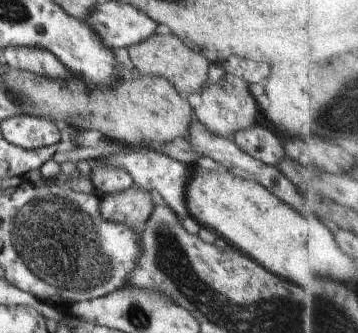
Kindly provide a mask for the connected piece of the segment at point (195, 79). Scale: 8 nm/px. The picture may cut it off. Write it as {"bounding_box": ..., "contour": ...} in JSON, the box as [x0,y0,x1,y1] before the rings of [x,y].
{"bounding_box":[127,33,209,96],"contour":[[[152,33],[146,40],[132,44],[127,48],[127,55],[130,67],[140,75],[158,76],[170,83],[170,86],[185,96],[196,92],[201,92],[206,84],[206,72],[209,60],[204,55],[192,52],[187,46],[184,46],[172,33],[155,34]]]}

